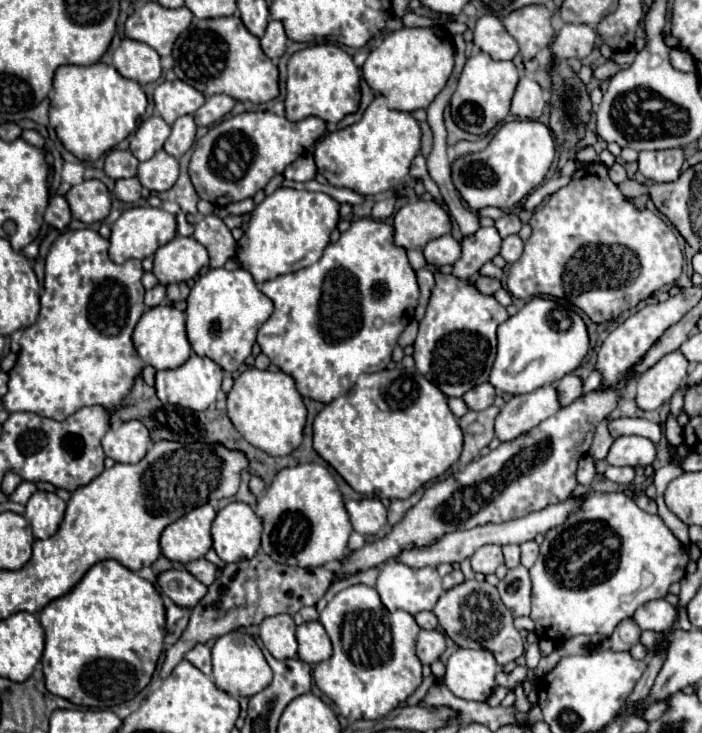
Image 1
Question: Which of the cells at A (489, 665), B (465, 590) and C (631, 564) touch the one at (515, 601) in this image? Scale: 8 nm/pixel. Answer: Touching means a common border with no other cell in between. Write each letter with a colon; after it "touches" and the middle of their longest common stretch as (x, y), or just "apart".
A: apart
B: touches (503, 603)
C: touches (530, 592)

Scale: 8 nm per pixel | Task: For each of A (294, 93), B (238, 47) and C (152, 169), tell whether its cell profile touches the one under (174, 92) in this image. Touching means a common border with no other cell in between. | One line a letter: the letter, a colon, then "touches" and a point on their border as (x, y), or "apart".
A: apart
B: touches (192, 86)
C: apart

